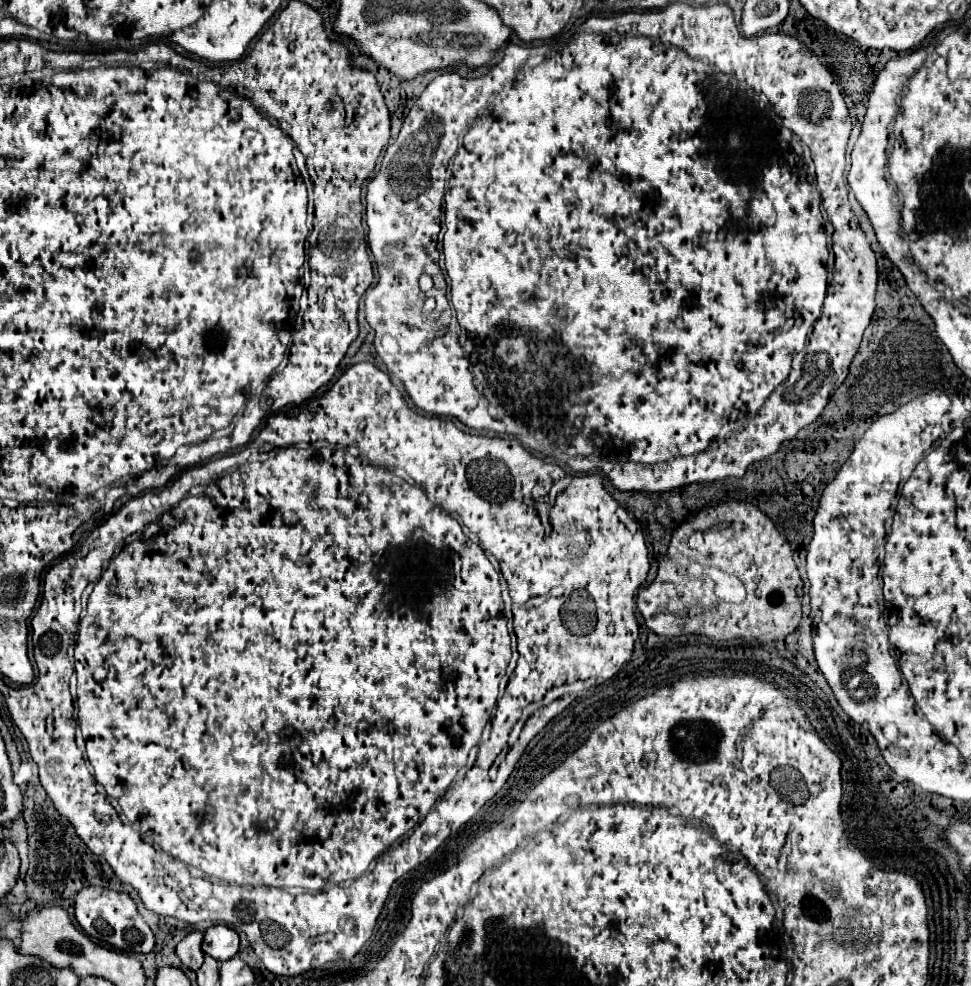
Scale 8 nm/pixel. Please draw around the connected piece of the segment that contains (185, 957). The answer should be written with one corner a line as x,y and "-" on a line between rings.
190,932
178,946
176,946
176,954
182,960
184,966
198,970
202,966
204,960
204,952
202,952
202,932

